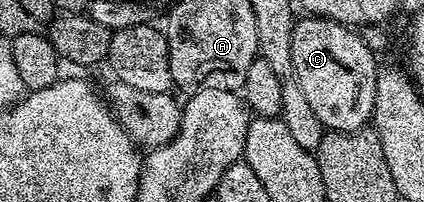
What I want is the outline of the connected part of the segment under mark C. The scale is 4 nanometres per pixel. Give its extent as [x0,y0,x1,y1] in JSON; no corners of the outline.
[291,16,379,130]

